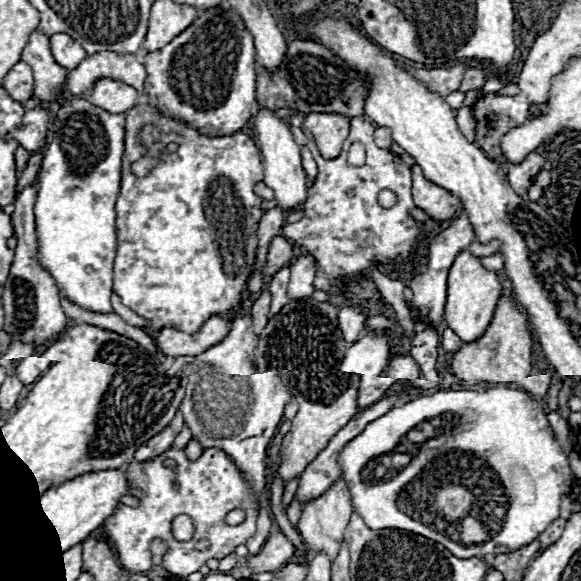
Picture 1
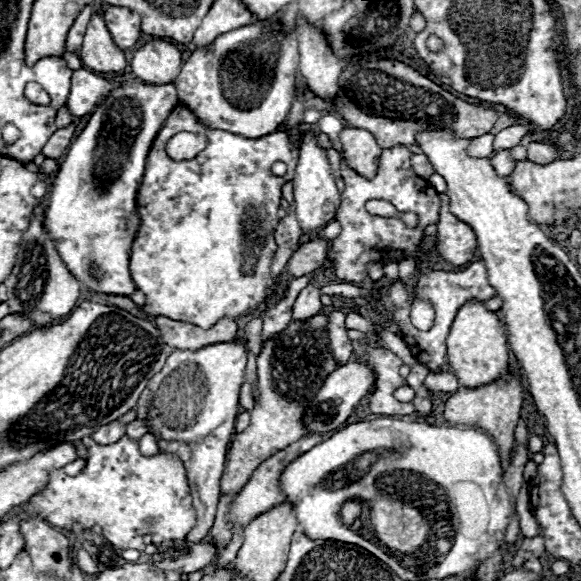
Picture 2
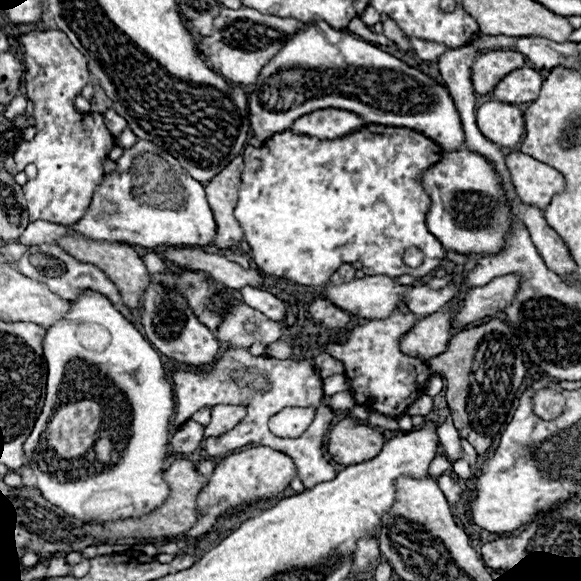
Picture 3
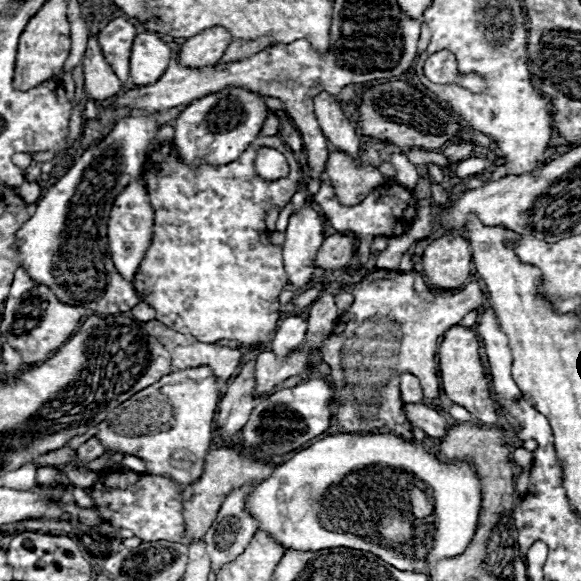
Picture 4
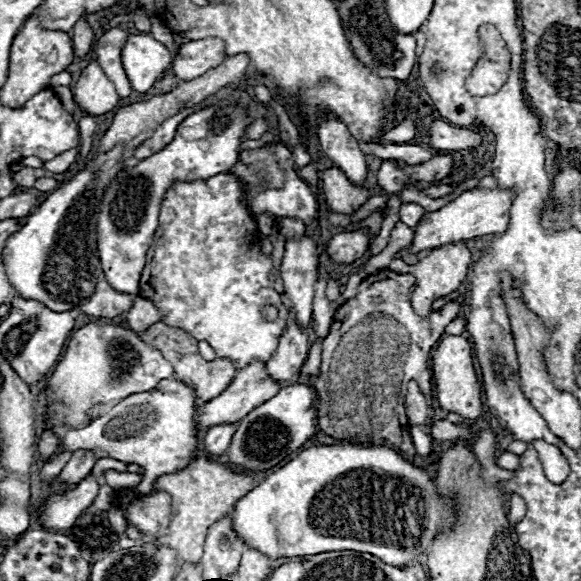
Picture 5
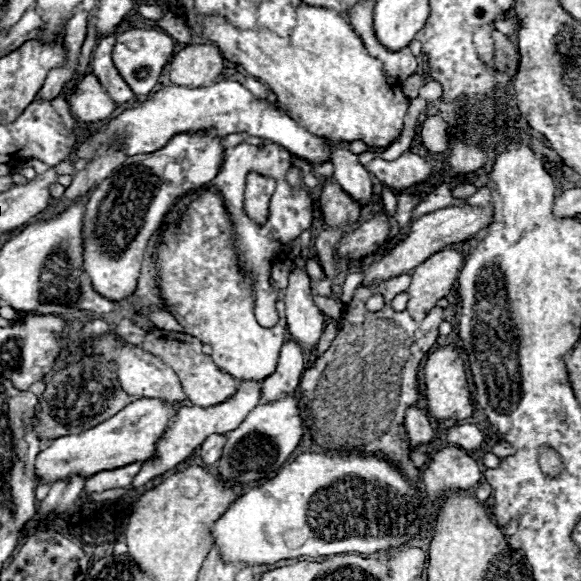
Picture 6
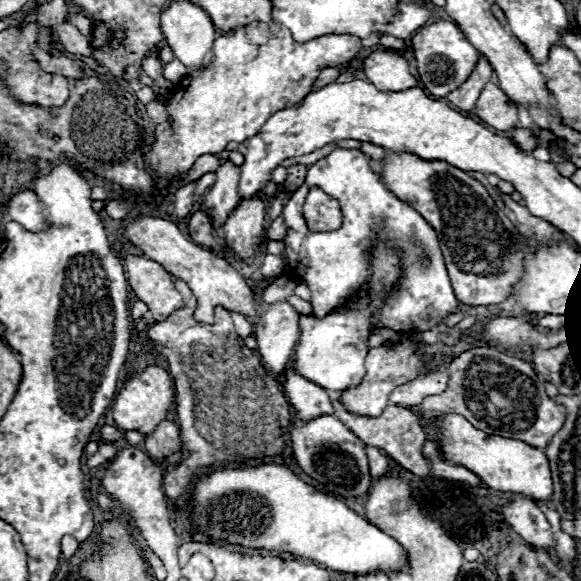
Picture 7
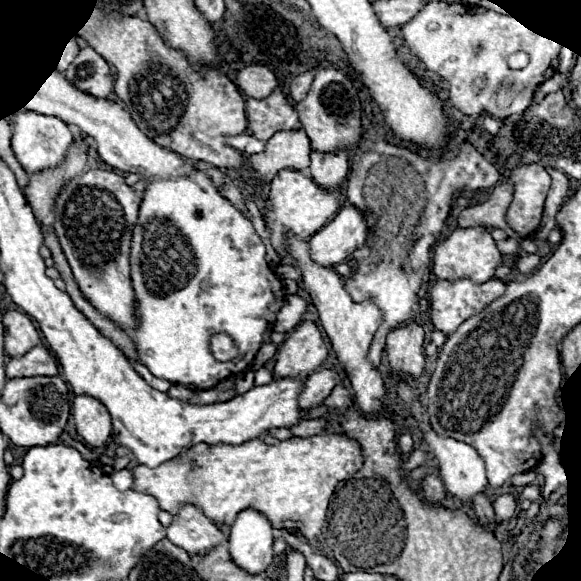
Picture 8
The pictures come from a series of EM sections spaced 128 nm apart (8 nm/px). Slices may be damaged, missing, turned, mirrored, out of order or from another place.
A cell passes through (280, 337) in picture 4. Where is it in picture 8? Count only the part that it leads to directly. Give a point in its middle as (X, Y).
(329, 170)

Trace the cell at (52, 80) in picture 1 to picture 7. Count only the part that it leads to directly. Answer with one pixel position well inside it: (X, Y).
(492, 107)

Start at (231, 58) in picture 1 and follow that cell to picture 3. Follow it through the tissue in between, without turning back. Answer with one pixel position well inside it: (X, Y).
(468, 214)

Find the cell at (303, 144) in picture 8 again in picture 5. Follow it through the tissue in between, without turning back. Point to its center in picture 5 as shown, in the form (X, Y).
(208, 379)

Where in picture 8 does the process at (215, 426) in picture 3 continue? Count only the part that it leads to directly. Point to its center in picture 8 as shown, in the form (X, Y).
(493, 212)

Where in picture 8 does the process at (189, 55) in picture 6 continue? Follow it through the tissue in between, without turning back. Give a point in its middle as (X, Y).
(93, 419)

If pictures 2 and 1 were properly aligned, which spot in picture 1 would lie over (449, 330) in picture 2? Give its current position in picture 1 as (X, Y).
(442, 302)

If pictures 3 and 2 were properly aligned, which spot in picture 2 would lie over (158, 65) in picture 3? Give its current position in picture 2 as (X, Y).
(48, 389)

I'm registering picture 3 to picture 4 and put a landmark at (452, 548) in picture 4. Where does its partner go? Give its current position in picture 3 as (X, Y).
(59, 487)

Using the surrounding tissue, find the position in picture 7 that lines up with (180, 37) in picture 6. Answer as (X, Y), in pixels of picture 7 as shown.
(400, 37)

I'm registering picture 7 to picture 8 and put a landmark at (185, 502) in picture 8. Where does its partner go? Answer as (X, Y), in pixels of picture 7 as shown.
(274, 55)

